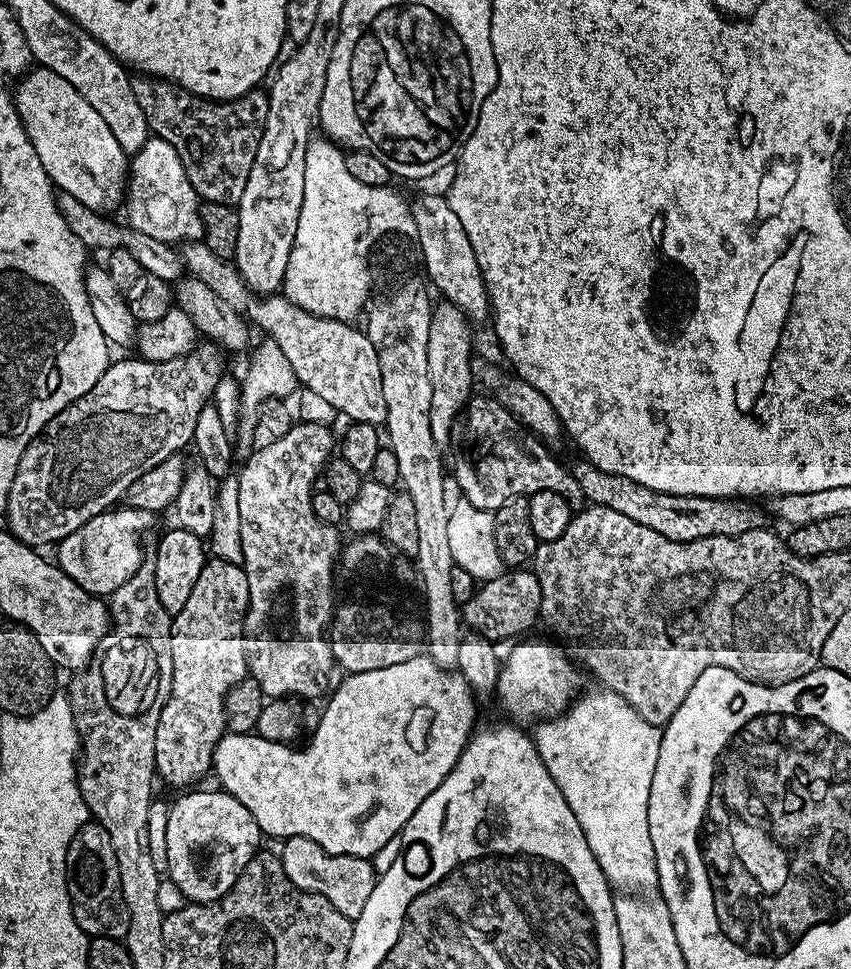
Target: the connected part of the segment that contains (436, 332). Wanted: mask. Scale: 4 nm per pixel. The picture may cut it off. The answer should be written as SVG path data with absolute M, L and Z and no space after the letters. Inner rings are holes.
M440 302L433 307L430 322L430 342L428 343L428 369L430 370L430 432L434 434L434 442L441 446L452 436L452 423L459 412L465 411L474 384L474 368L472 372L472 328L464 312L449 302Z

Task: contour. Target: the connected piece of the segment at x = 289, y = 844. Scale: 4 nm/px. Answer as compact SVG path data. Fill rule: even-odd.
M301 836L287 837L283 844L279 857L286 876L293 884L304 892L317 892L326 897L336 910L341 911L353 922L362 914L362 909L366 906L378 879L373 863L367 857L330 855L313 839Z

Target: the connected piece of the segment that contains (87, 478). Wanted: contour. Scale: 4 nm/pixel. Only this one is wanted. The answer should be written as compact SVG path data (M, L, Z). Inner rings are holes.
M200 342L192 351L178 358L170 358L166 362L159 364L153 360L143 358L135 358L136 360L120 360L109 363L108 369L102 374L102 378L98 378L98 382L90 390L86 390L86 394L82 394L82 398L75 400L70 406L63 408L55 418L52 419L41 432L30 442L30 446L26 446L26 450L22 454L22 458L18 462L18 470L14 474L14 482L10 486L10 494L8 495L8 507L6 515L6 527L13 536L24 541L25 544L33 546L41 546L40 544L55 545L60 540L66 538L67 535L74 533L84 523L96 515L108 511L113 506L119 505L124 500L124 492L132 482L135 482L146 474L148 470L163 462L170 455L183 453L184 447L187 449L192 443L192 435L194 434L194 426L198 423L198 414L202 414L204 405L213 399L214 393L219 389L224 372L225 353L221 351L215 343Z

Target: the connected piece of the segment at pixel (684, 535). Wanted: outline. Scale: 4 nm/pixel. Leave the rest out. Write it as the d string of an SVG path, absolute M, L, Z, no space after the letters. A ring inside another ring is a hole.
M578 460L570 468L579 483L585 499L591 504L606 506L647 526L671 541L698 541L704 537L732 537L748 533L751 529L767 527L765 512L746 502L725 497L671 495L669 492L650 490L632 479L614 472L598 470L585 460Z

